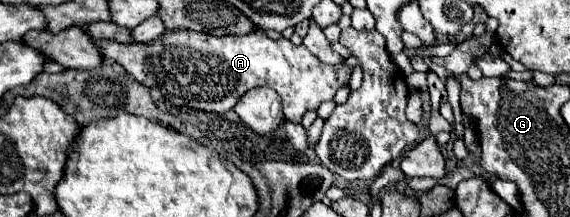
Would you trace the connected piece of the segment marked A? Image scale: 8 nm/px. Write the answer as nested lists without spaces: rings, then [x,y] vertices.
[[[187,29],[165,31],[161,39],[153,43],[113,43],[93,41],[105,59],[117,61],[133,79],[149,89],[161,91],[161,95],[173,105],[193,107],[201,111],[225,113],[255,87],[271,87],[283,101],[285,119],[301,123],[307,111],[319,109],[323,101],[331,101],[339,87],[349,83],[353,67],[327,65],[319,61],[303,45],[293,45],[289,39],[269,39],[265,31],[255,29],[247,35],[223,35],[213,37],[209,33],[195,33]]]

